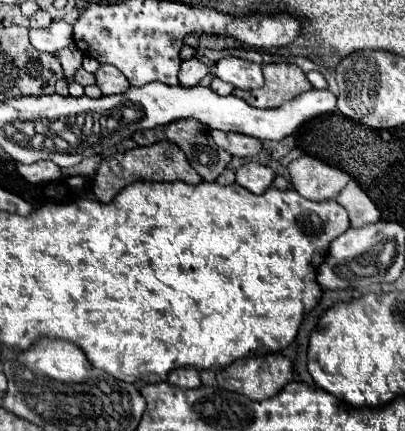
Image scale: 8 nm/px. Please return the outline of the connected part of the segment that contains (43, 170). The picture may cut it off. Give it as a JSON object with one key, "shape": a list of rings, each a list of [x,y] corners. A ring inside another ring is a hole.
{"shape":[[[38,161],[38,163],[32,163],[32,165],[22,165],[18,163],[16,165],[16,171],[32,185],[42,185],[42,183],[50,183],[50,181],[56,181],[62,177],[62,169],[52,163],[52,161]]]}

